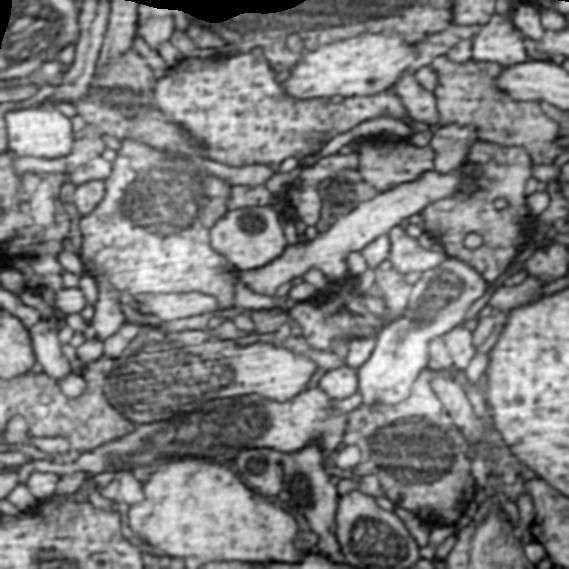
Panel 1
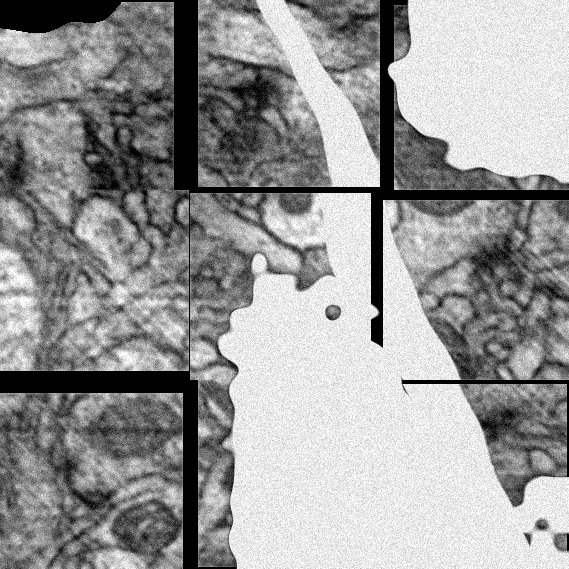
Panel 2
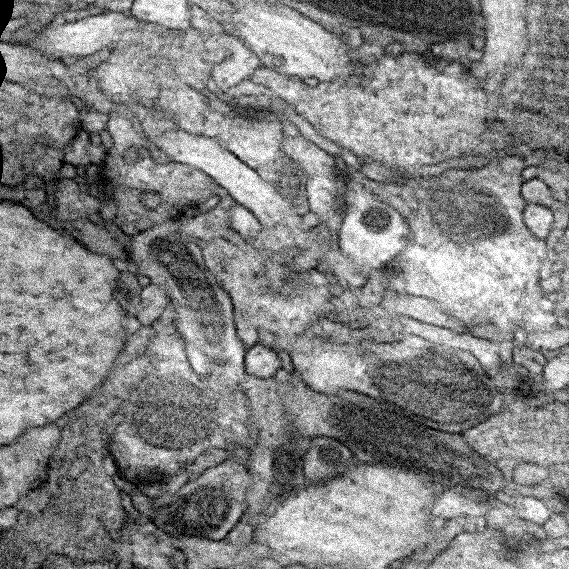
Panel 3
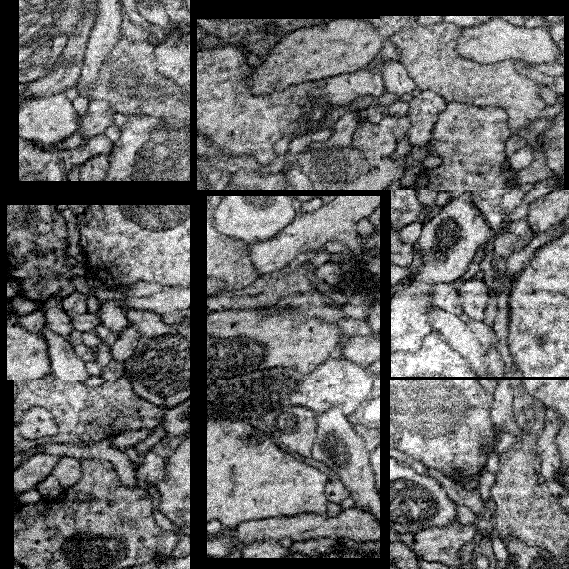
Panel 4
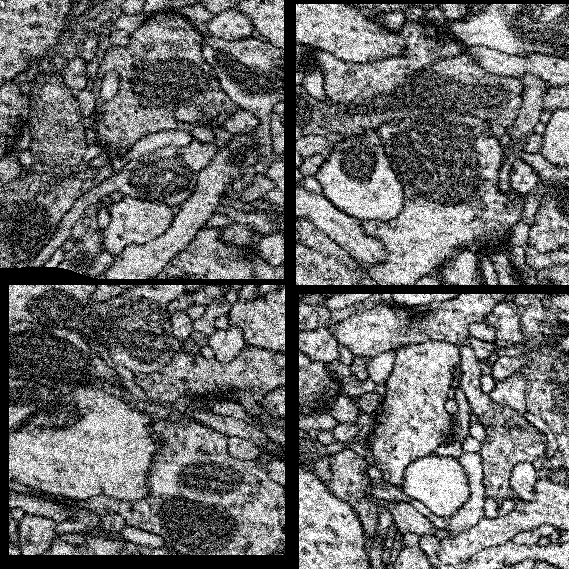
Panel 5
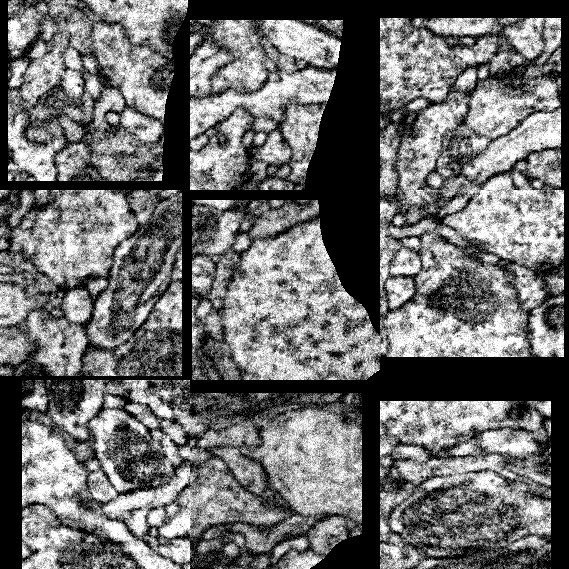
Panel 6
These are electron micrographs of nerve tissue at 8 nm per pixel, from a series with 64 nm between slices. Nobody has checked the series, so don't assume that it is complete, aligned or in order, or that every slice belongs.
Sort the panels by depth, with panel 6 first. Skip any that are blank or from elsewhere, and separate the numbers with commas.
6, 3, 1, 4, 2, 5

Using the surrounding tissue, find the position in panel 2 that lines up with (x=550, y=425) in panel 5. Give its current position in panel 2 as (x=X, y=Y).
(x=219, y=164)

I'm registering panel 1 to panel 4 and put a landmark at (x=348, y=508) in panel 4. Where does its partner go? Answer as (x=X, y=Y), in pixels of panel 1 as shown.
(x=310, y=556)

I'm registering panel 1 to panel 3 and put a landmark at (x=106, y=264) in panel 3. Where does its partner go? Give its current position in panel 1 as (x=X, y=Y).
(x=509, y=312)

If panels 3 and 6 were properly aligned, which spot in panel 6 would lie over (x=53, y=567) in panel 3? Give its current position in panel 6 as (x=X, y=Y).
(x=74, y=158)

